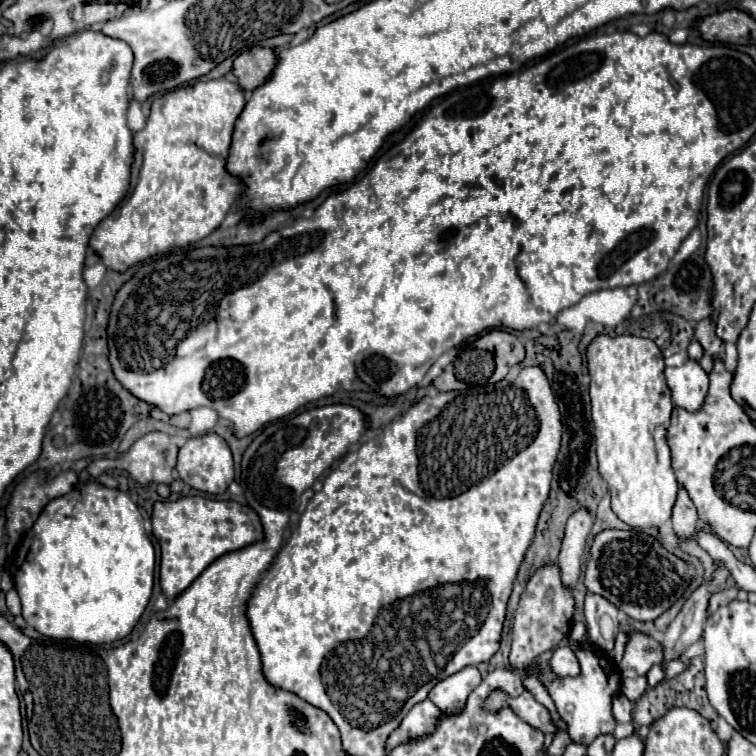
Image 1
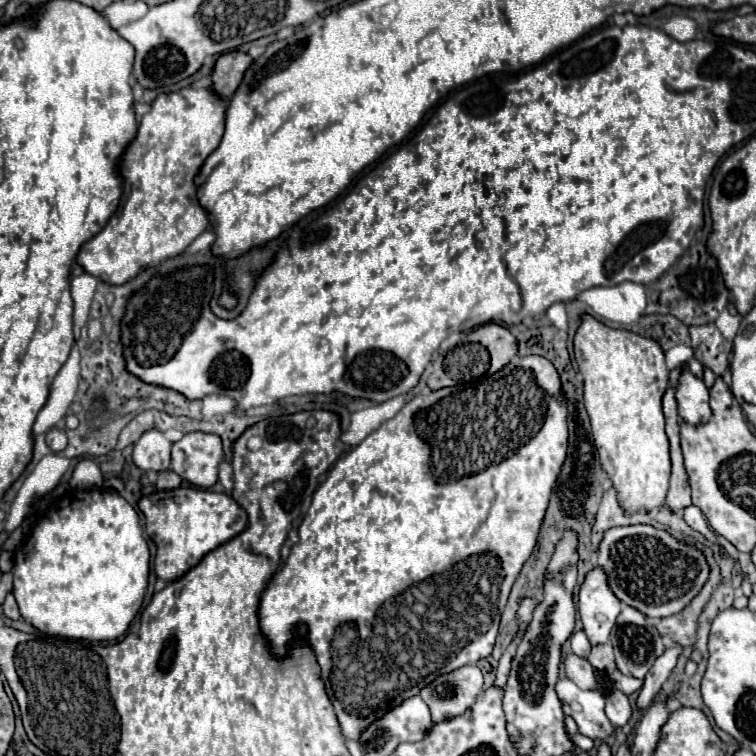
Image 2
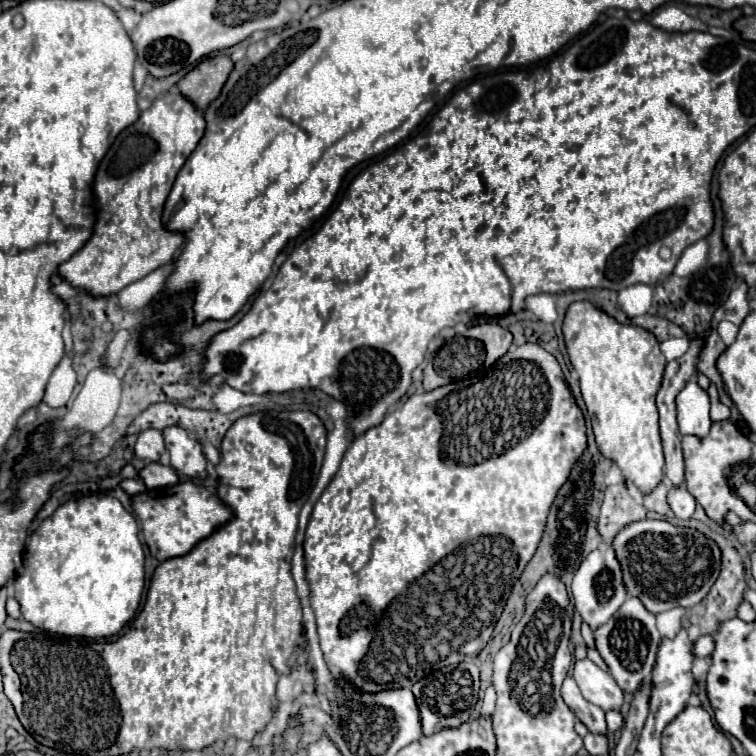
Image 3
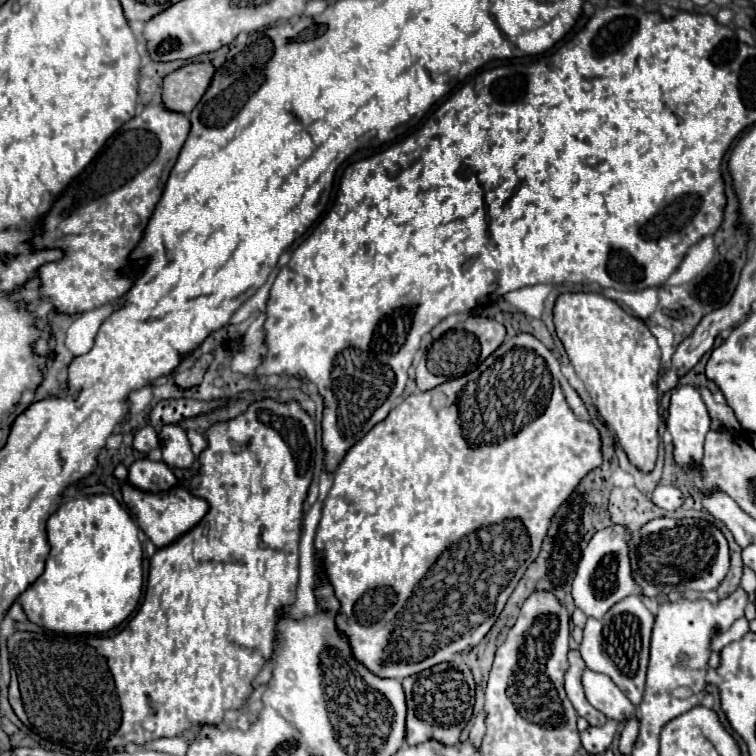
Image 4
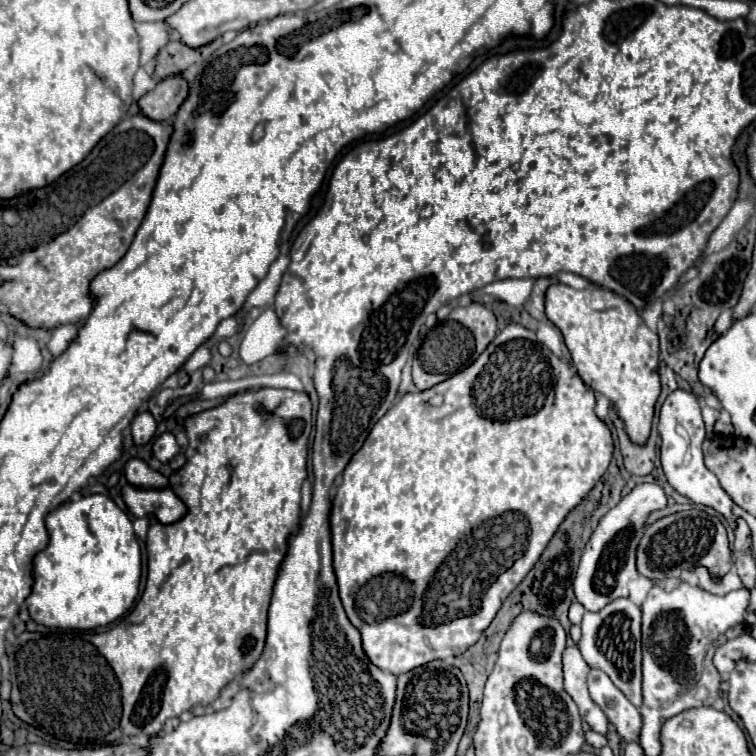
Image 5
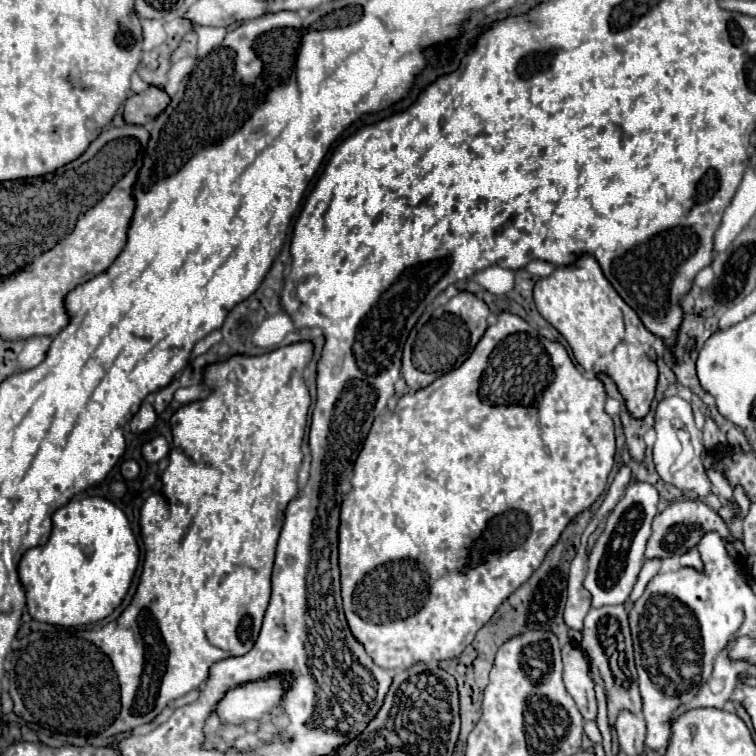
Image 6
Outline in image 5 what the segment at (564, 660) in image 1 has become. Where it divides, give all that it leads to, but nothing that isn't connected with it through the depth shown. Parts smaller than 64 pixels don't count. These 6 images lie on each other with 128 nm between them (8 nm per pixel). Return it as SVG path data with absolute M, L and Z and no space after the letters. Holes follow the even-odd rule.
M592 668L588 674L588 690L592 700L602 708L606 718L616 726L622 740L636 742L642 728L642 716L638 708L632 706L630 700L612 684L612 680L596 668Z

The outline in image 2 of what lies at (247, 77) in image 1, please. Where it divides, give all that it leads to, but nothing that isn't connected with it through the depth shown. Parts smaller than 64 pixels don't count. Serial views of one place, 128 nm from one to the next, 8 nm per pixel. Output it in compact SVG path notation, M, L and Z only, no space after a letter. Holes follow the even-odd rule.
M236 50L236 52L222 54L216 60L214 70L210 74L210 78L212 78L212 86L210 88L212 88L212 92L216 92L222 100L230 98L236 92L244 70L250 64L252 64L252 58L246 52Z

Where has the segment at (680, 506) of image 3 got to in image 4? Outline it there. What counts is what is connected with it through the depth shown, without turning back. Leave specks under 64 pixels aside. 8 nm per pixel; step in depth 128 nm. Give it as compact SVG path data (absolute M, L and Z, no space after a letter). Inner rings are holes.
M656 486L652 502L664 510L676 510L682 506L682 492L676 486Z

